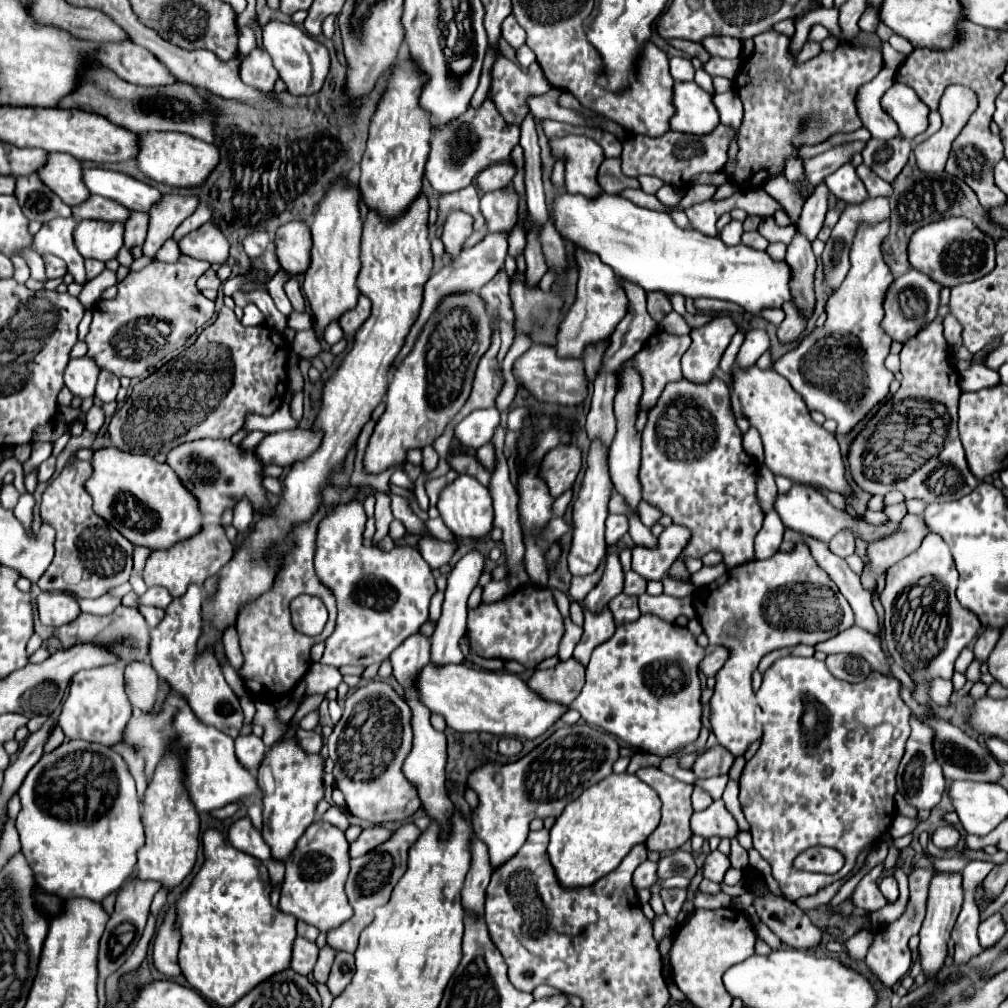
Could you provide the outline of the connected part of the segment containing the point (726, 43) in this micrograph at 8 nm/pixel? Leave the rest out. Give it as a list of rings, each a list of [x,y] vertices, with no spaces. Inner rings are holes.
[[[708,36],[702,40],[702,46],[710,56],[720,58],[738,58],[740,56],[740,40],[730,36]]]

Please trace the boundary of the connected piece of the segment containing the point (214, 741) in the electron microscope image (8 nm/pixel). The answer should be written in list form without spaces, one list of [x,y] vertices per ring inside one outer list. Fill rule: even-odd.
[[[168,694],[162,712],[154,714],[140,714],[130,720],[130,726],[126,730],[126,742],[140,746],[142,756],[146,760],[146,774],[148,780],[154,774],[154,766],[162,758],[168,742],[178,742],[182,748],[186,748],[186,788],[190,792],[190,798],[196,804],[198,812],[210,812],[214,808],[224,808],[228,804],[244,804],[252,798],[262,800],[262,792],[256,784],[256,778],[250,770],[246,770],[236,754],[234,754],[234,740],[220,730],[214,730],[210,726],[202,726],[194,714],[190,714],[190,706],[186,706],[186,700],[176,694]]]

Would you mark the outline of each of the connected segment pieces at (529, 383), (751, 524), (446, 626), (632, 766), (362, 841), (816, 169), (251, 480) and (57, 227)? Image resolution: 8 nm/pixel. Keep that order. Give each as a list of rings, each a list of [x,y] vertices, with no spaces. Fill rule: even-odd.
[[[534,344],[526,354],[522,354],[516,364],[514,372],[518,380],[540,400],[540,402],[556,402],[556,404],[566,404],[566,406],[576,406],[586,400],[588,396],[588,378],[584,374],[584,362],[578,358],[558,358],[554,346],[542,346]],[[544,384],[556,384],[556,392],[548,394],[544,390]]]
[[[684,378],[672,382],[662,392],[662,398],[650,410],[646,428],[642,432],[642,452],[638,480],[642,484],[642,500],[656,506],[662,514],[672,516],[672,522],[686,526],[692,536],[684,546],[682,554],[676,558],[668,576],[680,582],[692,582],[684,558],[702,558],[710,550],[722,554],[728,570],[752,562],[754,558],[754,536],[762,528],[764,514],[754,496],[754,474],[756,462],[742,448],[742,432],[738,430],[730,404],[730,388],[726,382],[714,378],[706,386],[690,386]]]
[[[468,552],[456,566],[454,570],[450,572],[448,576],[448,586],[446,586],[446,592],[444,592],[444,604],[442,604],[442,616],[436,624],[436,630],[434,634],[430,636],[430,662],[434,666],[446,666],[446,664],[460,664],[464,662],[464,654],[460,652],[458,648],[458,640],[460,636],[466,632],[466,614],[468,614],[468,608],[466,608],[466,600],[470,596],[470,592],[474,590],[480,574],[482,574],[482,568],[484,568],[484,556],[480,552]]]
[[[637,753],[630,759],[630,763],[628,765],[628,772],[630,774],[634,774],[638,768],[656,766],[659,767],[662,761],[662,758],[659,756],[654,756],[653,754],[648,753]]]
[[[384,826],[364,828],[362,834],[350,844],[350,858],[358,858],[366,854],[366,850],[372,850],[374,846],[378,846],[378,842],[386,842],[388,836],[390,836],[390,830]]]
[[[844,142],[834,146],[810,160],[804,160],[806,178],[810,184],[820,184],[828,174],[836,172],[842,164],[850,162],[854,154],[860,154],[866,148],[866,142]]]
[[[198,440],[186,442],[168,454],[168,466],[182,478],[182,482],[200,500],[202,514],[220,518],[222,510],[234,508],[234,504],[246,494],[252,500],[254,510],[260,514],[268,506],[266,490],[262,486],[262,464],[254,458],[252,450],[240,450],[230,440]]]
[[[54,218],[46,222],[40,232],[34,236],[34,248],[40,254],[54,254],[62,258],[68,266],[68,272],[78,284],[86,284],[84,276],[84,258],[74,244],[76,218]]]

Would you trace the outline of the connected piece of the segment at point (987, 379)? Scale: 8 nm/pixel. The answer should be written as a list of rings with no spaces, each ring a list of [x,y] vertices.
[[[994,338],[982,352],[978,352],[974,358],[972,358],[972,364],[970,368],[966,368],[964,372],[960,372],[960,388],[966,392],[966,390],[980,390],[980,388],[988,388],[988,386],[996,386],[998,384],[998,372],[988,368],[984,364],[984,358],[996,350],[1000,346],[1002,338]]]

